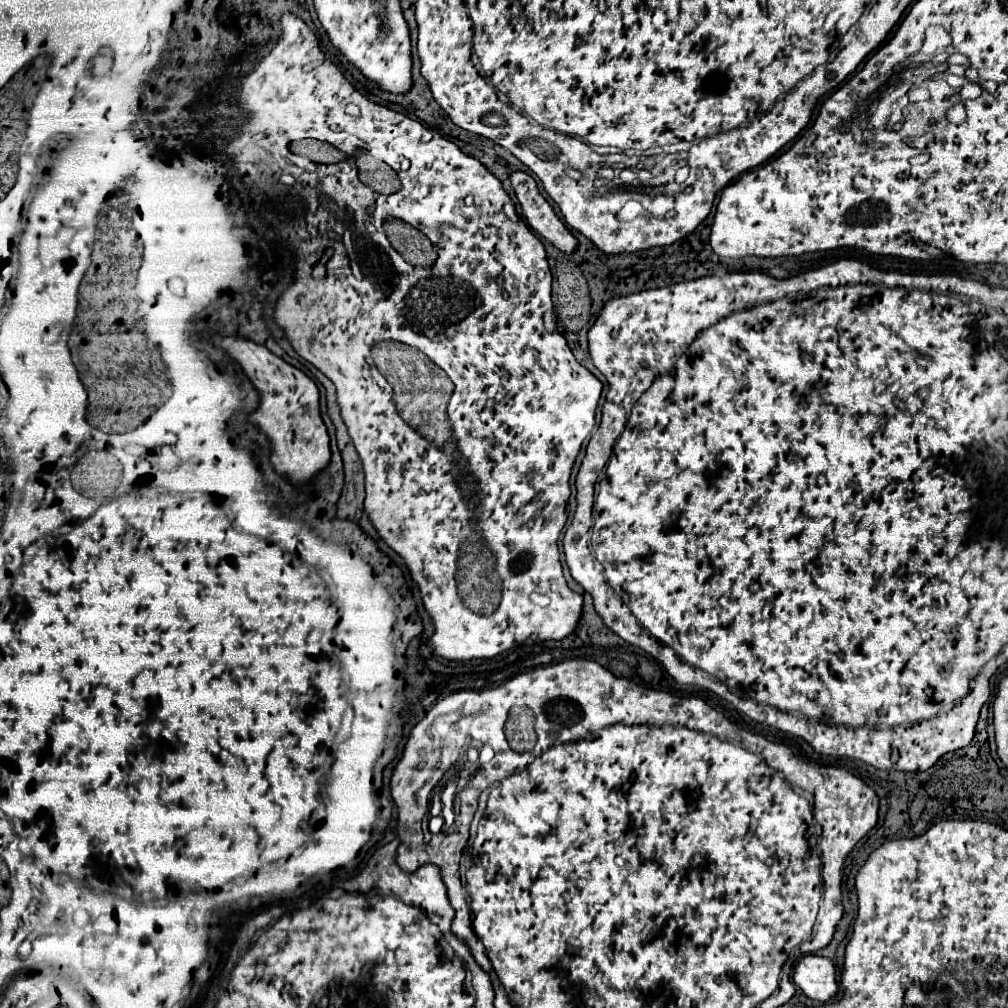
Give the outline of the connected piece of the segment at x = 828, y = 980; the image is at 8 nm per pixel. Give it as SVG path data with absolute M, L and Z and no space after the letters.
M808 954L794 968L794 984L812 1000L828 1002L838 994L836 968L830 958Z

